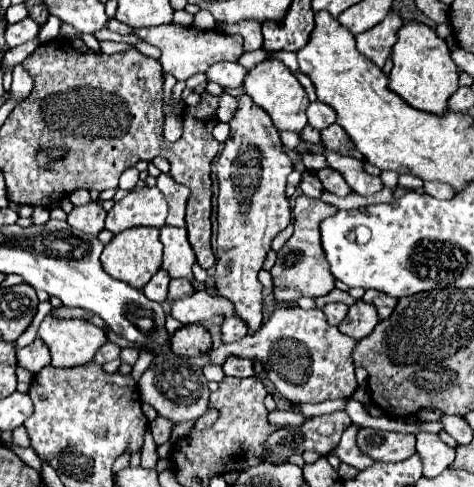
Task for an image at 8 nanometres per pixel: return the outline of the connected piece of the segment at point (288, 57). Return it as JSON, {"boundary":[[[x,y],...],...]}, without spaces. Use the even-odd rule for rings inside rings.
{"boundary":[[[285,51],[274,52],[271,55],[271,58],[269,59],[273,58],[277,58],[283,61],[283,63],[290,69],[290,71],[293,74],[296,74],[296,72],[299,70],[297,56],[296,53],[294,52],[285,52]]]}

